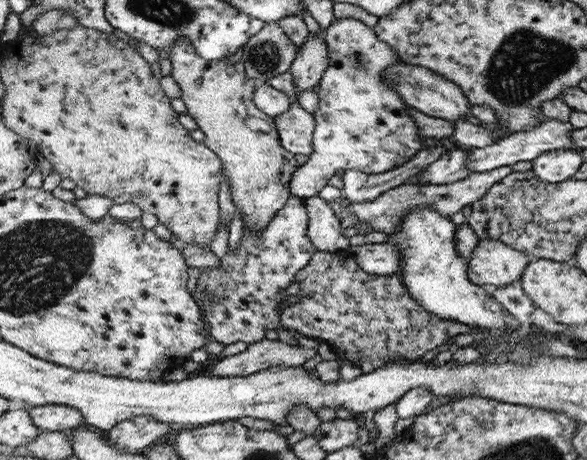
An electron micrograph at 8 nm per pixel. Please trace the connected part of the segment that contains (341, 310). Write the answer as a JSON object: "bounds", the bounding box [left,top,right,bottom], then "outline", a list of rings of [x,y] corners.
{"bounds":[281,252,479,373],"outline":[[[337,252],[313,253],[309,264],[293,278],[294,283],[300,284],[300,292],[297,294],[300,301],[281,311],[281,327],[327,342],[336,350],[338,358],[352,362],[363,373],[372,373],[387,361],[401,357],[409,361],[421,359],[426,351],[440,347],[455,335],[476,334],[479,331],[473,325],[440,319],[437,315],[428,313],[410,296],[402,282],[401,273],[384,276],[366,273],[353,257],[345,257]]]}

